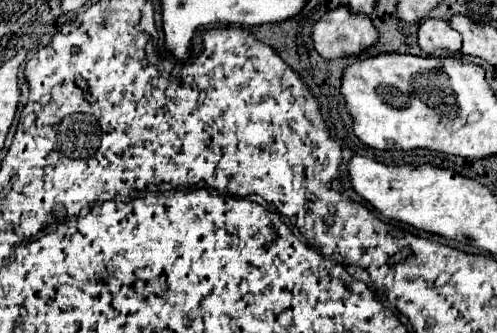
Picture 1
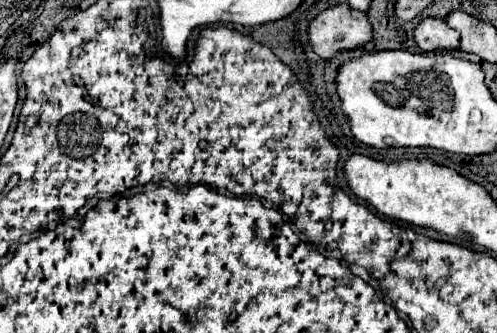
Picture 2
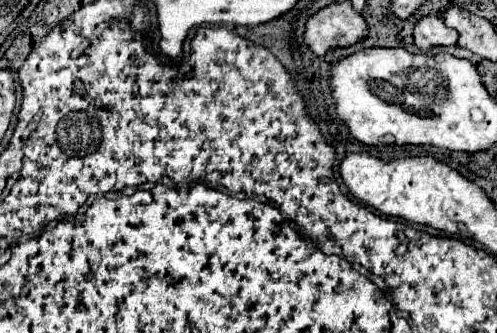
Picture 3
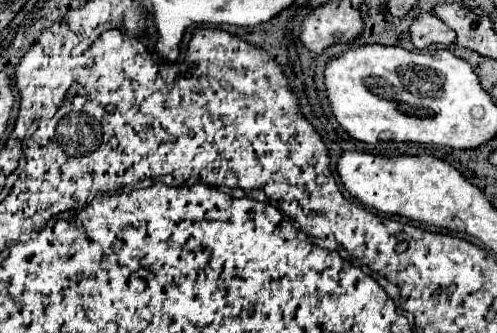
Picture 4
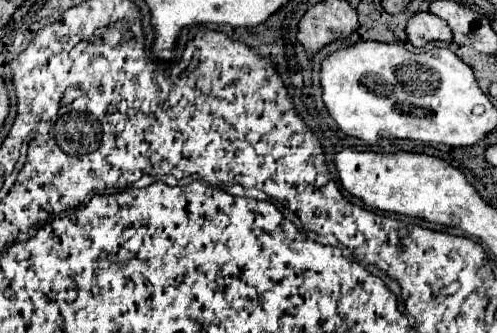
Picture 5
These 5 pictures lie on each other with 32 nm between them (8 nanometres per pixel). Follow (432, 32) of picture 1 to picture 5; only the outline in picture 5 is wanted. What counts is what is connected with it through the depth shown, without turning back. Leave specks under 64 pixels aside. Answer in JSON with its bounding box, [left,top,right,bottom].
[406,12,452,48]

